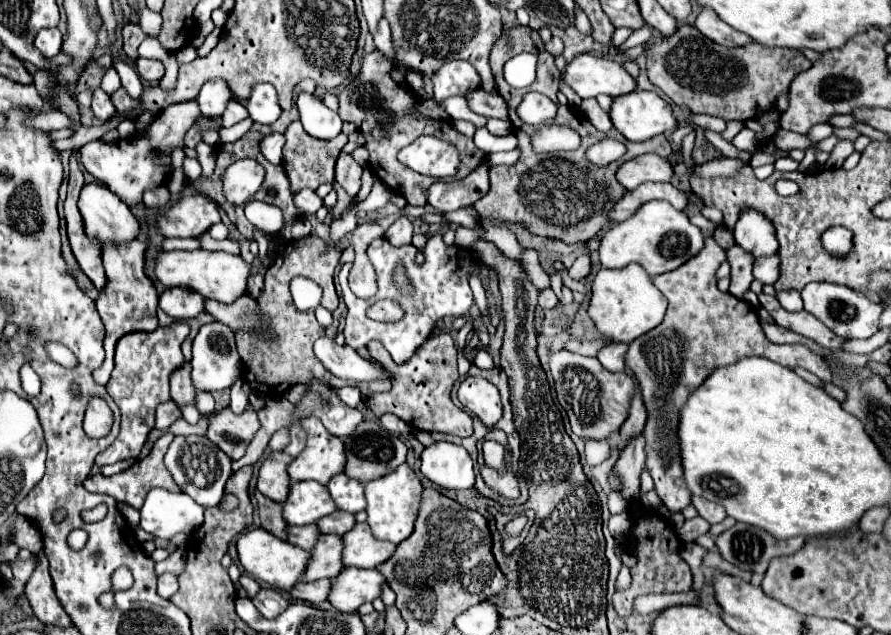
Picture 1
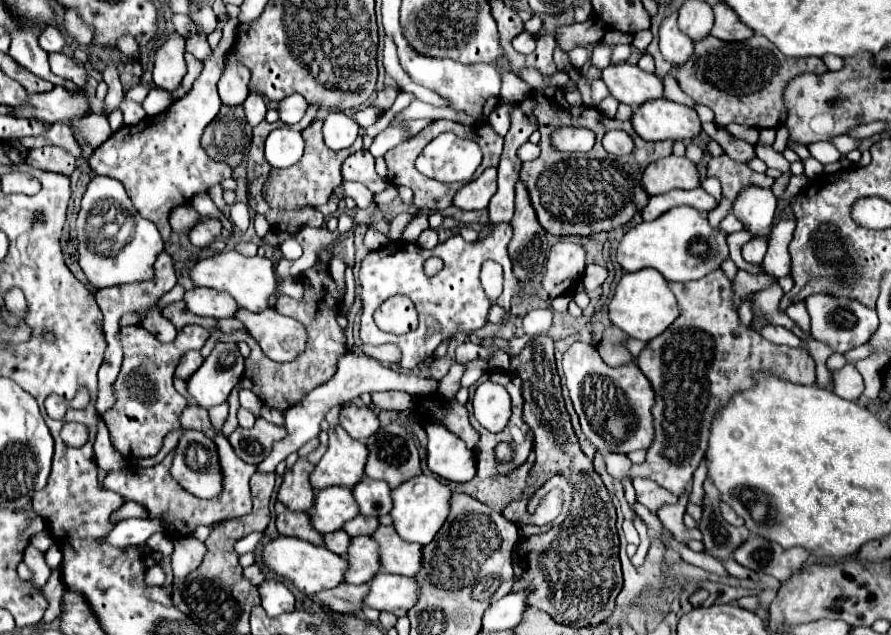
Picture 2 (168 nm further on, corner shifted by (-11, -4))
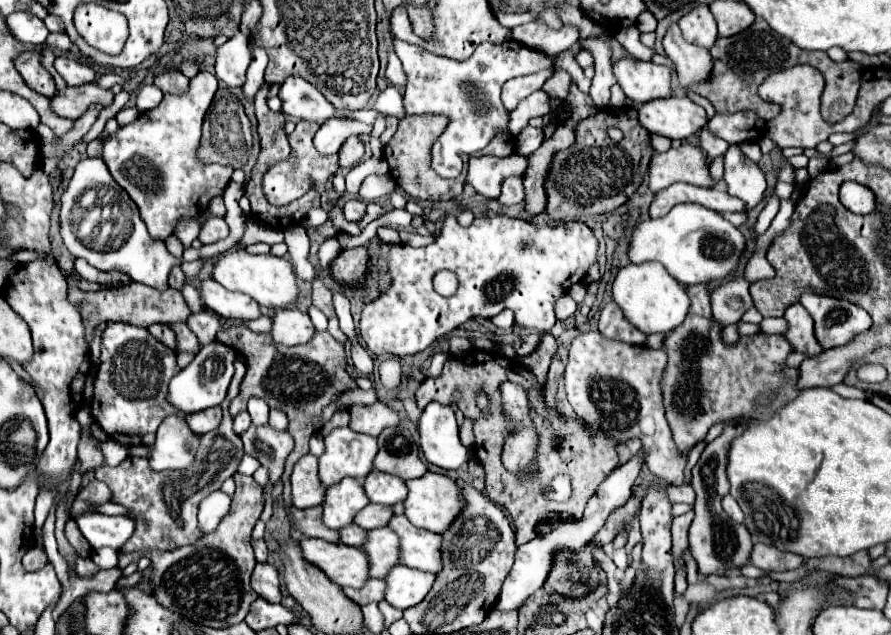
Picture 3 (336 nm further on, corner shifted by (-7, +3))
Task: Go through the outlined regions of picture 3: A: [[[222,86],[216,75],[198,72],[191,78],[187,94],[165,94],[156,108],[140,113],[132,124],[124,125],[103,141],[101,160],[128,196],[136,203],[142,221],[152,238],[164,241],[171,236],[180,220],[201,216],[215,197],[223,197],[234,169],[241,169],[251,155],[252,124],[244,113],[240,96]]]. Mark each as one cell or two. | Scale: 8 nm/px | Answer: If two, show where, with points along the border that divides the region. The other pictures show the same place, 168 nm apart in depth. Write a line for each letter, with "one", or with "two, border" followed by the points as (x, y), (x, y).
A: two, border (220, 84), (203, 117), (195, 155), (206, 164), (218, 163), (234, 168)

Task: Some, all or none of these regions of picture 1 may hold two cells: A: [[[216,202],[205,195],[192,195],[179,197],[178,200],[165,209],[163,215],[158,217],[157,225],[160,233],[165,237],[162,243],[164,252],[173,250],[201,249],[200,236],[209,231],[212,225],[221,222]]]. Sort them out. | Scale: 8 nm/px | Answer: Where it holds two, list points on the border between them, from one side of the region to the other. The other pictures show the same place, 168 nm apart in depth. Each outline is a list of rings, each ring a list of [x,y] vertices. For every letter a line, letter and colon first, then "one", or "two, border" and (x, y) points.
A: two, border (165, 238), (182, 237), (199, 238)

